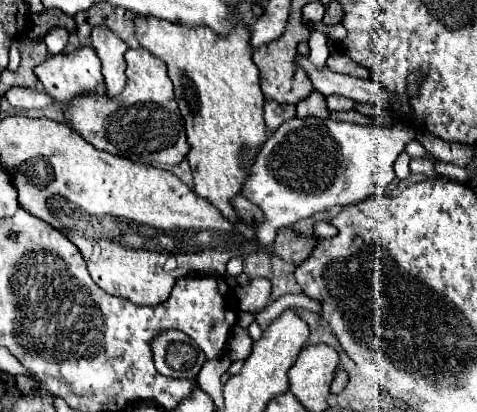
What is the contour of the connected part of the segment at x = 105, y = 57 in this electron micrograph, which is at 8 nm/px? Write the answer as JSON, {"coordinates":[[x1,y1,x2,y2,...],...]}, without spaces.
{"coordinates":[[96,26,96,30,92,30,92,46,102,60,102,74,106,80,108,96,120,94,126,84,124,52,128,50,128,44,116,38,116,34,112,34,112,30,106,26]]}

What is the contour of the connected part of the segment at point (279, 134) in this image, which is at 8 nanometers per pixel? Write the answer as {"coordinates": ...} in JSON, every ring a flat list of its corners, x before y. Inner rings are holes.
{"coordinates":[[316,116,308,118,290,118,280,128,268,134,266,142,256,150,256,154,248,160,240,156,246,166,246,182,242,186,242,194,256,204,264,212,264,222,258,226,258,240,268,246,276,234,276,230,284,224,294,224,302,218,308,218,316,212,324,212,332,206,348,206,360,200,366,200,374,194,382,194,386,186,394,180,394,160,404,150,404,146,414,140,412,126,398,122,392,128,386,126,370,126,370,124,352,124,352,122,334,122,322,120]]}

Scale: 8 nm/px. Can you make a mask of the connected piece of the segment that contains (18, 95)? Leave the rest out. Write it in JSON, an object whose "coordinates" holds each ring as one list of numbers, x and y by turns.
{"coordinates":[[10,88,4,96,10,102,10,106,18,110,46,108,52,104,52,98,48,98,48,94,44,94,44,90,38,88]]}

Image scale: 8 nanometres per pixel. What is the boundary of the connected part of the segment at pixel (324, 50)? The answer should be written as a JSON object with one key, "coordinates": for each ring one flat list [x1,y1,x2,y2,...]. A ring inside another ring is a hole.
{"coordinates":[[314,30,312,36,310,36,310,40,308,40,308,44,310,44,310,56,308,56,310,62,312,62,316,68,324,68,324,66,326,66,326,58,330,56,328,38,326,38,322,32]]}

